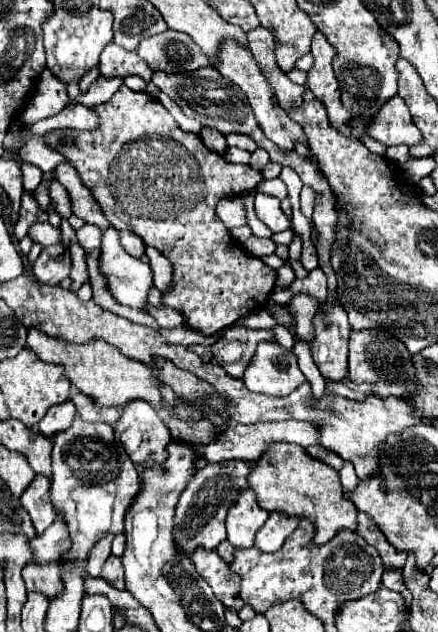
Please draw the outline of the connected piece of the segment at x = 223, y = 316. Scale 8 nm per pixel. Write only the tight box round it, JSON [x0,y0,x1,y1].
[46,84,276,336]

